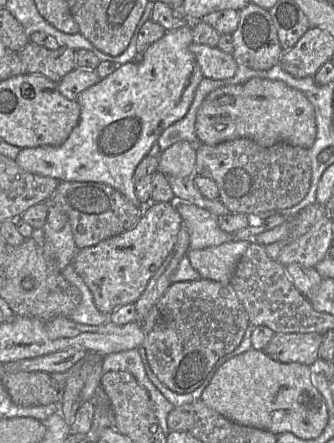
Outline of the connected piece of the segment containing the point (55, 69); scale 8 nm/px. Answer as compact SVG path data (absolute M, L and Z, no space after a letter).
M29 42L20 52L19 57L25 73L39 74L58 83L76 66L76 50L61 46L50 50Z

